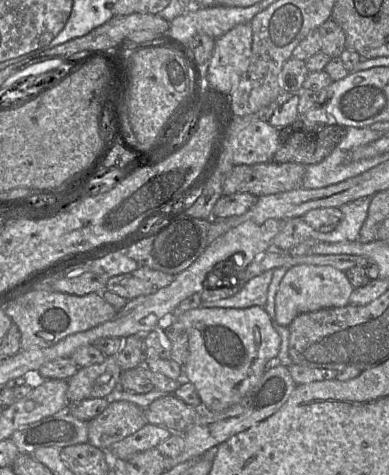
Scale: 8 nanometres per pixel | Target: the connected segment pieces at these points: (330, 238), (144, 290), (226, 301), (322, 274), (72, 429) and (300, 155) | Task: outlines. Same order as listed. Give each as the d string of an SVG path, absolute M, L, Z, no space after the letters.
M365 197L341 206L343 218L337 227L329 233L313 230L311 238L326 243L357 241L361 227L367 218L371 199Z
M139 266L136 270L113 276L108 279L105 289L127 300L155 293L168 286L175 275L148 267Z
M273 270L251 278L235 295L211 302L201 302L202 308L248 308L264 307L267 301L268 287L273 276Z
M297 264L287 269L275 295L276 321L288 327L301 313L313 312L324 308L339 308L349 304L354 287L346 273L332 266Z
M63 411L19 428L10 438L22 454L31 455L43 447L62 449L88 443L88 421L79 420L68 411Z
M301 117L279 129L279 149L273 157L277 163L317 164L328 157L346 135L346 128L337 124L305 124Z

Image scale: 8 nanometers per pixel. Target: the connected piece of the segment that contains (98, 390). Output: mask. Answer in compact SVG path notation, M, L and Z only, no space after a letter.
M108 356L99 364L79 368L67 380L69 405L85 399L105 398L119 386L122 373L115 356Z

